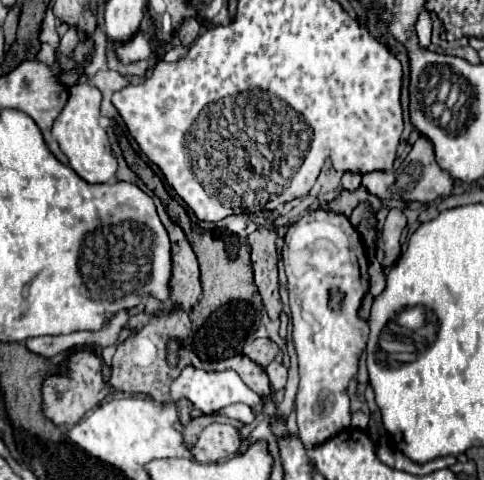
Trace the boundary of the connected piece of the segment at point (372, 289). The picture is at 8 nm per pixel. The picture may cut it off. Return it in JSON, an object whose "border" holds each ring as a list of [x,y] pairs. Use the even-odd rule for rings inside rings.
{"border":[[[373,259],[369,263],[369,293],[373,297],[381,295],[385,291],[385,273],[383,273],[383,267],[377,259]]]}

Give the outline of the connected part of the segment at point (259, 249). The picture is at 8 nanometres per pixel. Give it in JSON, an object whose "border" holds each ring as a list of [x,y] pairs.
{"border":[[[257,229],[249,235],[255,283],[259,287],[261,297],[265,299],[265,309],[269,313],[269,319],[279,319],[281,315],[275,239],[277,235],[271,229]]]}

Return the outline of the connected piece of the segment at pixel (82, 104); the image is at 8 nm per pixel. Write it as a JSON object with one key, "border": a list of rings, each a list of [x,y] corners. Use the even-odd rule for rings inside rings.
{"border":[[[89,83],[73,85],[69,87],[69,99],[59,113],[59,117],[53,123],[53,137],[61,145],[63,153],[69,159],[69,167],[75,169],[79,177],[83,177],[87,183],[107,183],[115,177],[117,171],[117,159],[113,155],[113,149],[107,141],[107,133],[99,123],[99,103],[101,103],[101,91]]]}

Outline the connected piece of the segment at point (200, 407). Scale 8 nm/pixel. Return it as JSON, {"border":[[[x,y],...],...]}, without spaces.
{"border":[[[187,365],[187,367],[183,367],[181,375],[173,381],[171,397],[175,397],[175,401],[177,401],[177,397],[183,397],[183,399],[191,401],[193,409],[203,413],[203,415],[215,415],[215,413],[219,413],[221,409],[225,409],[227,405],[233,405],[233,403],[247,403],[251,407],[263,403],[263,399],[255,391],[247,391],[247,389],[249,387],[231,369],[225,369],[225,371],[205,371],[205,369]]]}

